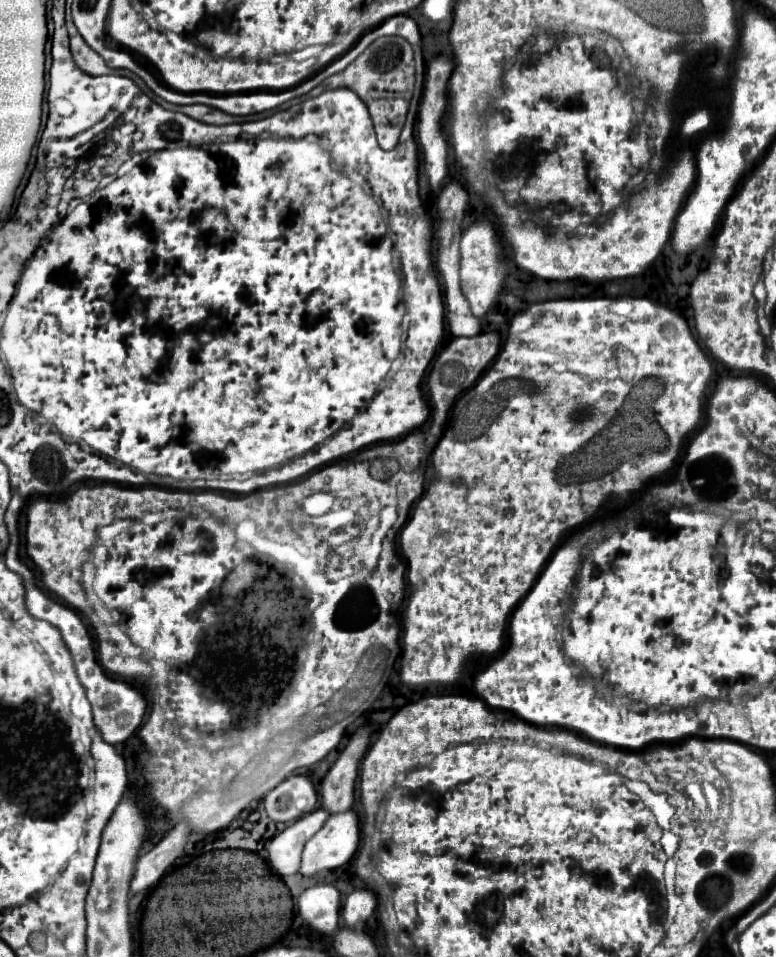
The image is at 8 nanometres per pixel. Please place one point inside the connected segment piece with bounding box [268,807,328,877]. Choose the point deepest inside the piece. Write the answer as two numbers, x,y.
284,852

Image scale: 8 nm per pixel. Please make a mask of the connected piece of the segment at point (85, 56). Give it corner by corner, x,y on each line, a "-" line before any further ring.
78,53
78,55
74,57
74,61
76,61
82,69
86,69
88,75
108,75
108,73
114,71
112,67
104,65
104,59
102,59
98,53

